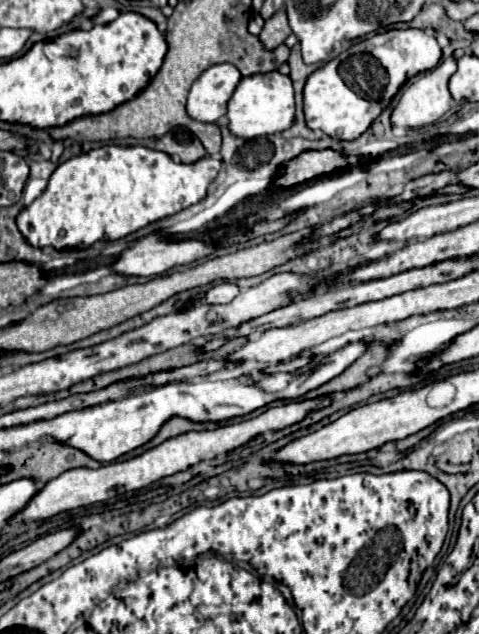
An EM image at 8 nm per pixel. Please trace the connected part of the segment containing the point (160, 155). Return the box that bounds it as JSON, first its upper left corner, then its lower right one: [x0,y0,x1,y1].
[17,144,221,250]

